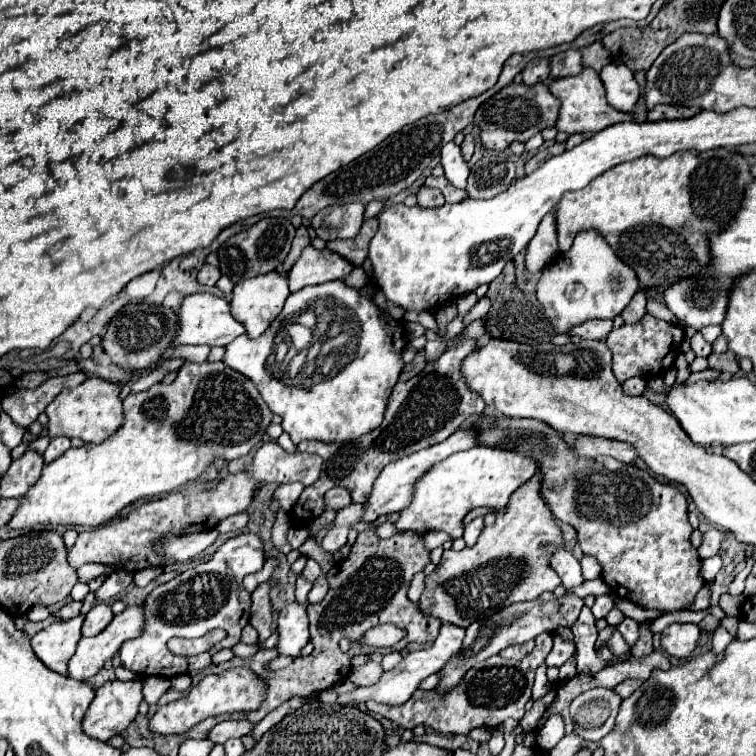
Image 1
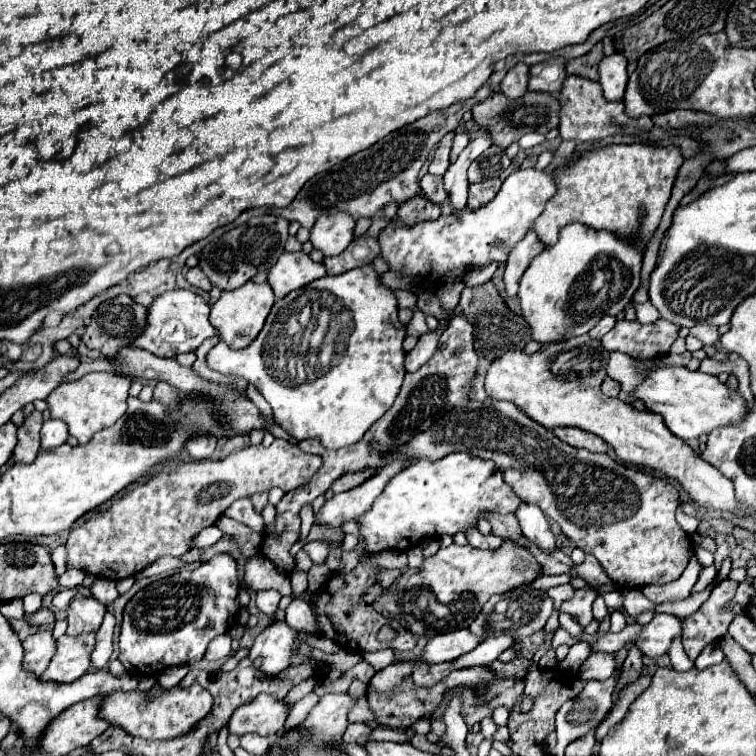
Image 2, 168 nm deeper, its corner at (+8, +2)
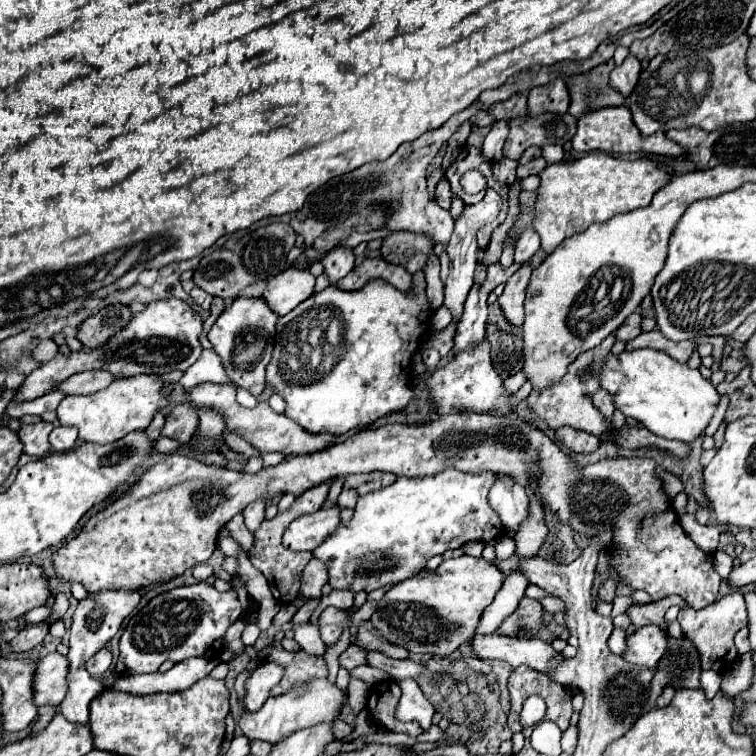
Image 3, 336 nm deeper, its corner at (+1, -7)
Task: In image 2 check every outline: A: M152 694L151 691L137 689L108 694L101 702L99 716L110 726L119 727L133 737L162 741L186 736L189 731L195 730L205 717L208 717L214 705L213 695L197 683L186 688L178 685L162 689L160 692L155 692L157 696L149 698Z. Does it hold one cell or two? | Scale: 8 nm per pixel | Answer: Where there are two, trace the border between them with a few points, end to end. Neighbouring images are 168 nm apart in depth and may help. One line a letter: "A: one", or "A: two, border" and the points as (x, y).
A: one

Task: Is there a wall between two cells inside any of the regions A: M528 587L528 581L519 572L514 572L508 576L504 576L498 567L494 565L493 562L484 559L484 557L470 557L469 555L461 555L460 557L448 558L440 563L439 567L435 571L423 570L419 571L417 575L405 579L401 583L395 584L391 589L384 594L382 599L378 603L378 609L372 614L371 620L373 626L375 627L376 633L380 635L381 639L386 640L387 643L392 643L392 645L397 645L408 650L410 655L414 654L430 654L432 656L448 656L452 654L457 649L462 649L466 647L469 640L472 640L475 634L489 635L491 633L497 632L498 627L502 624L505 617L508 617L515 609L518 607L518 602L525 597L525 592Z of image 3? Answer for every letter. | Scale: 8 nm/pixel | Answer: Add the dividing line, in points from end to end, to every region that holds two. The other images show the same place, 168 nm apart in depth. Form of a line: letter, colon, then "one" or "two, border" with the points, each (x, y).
A: two, border (506, 576), (491, 602), (481, 614), (476, 633)

